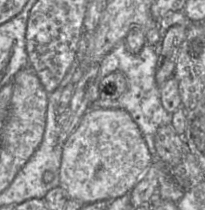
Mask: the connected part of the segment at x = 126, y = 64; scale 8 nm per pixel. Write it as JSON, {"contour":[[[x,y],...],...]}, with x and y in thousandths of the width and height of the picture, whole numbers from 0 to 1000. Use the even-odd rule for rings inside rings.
{"contour":[[[610,195],[580,200],[483,300],[468,376],[502,376],[546,343],[585,338],[620,371],[620,429],[566,476],[488,467],[434,505],[434,519],[590,514],[624,529],[668,586],[751,762],[780,762],[756,700],[761,629],[771,610],[834,590],[839,576],[839,543],[790,500],[780,410],[756,376],[766,281],[771,257],[756,243],[756,224],[732,210],[707,205],[673,257],[639,257],[615,233]]]}

